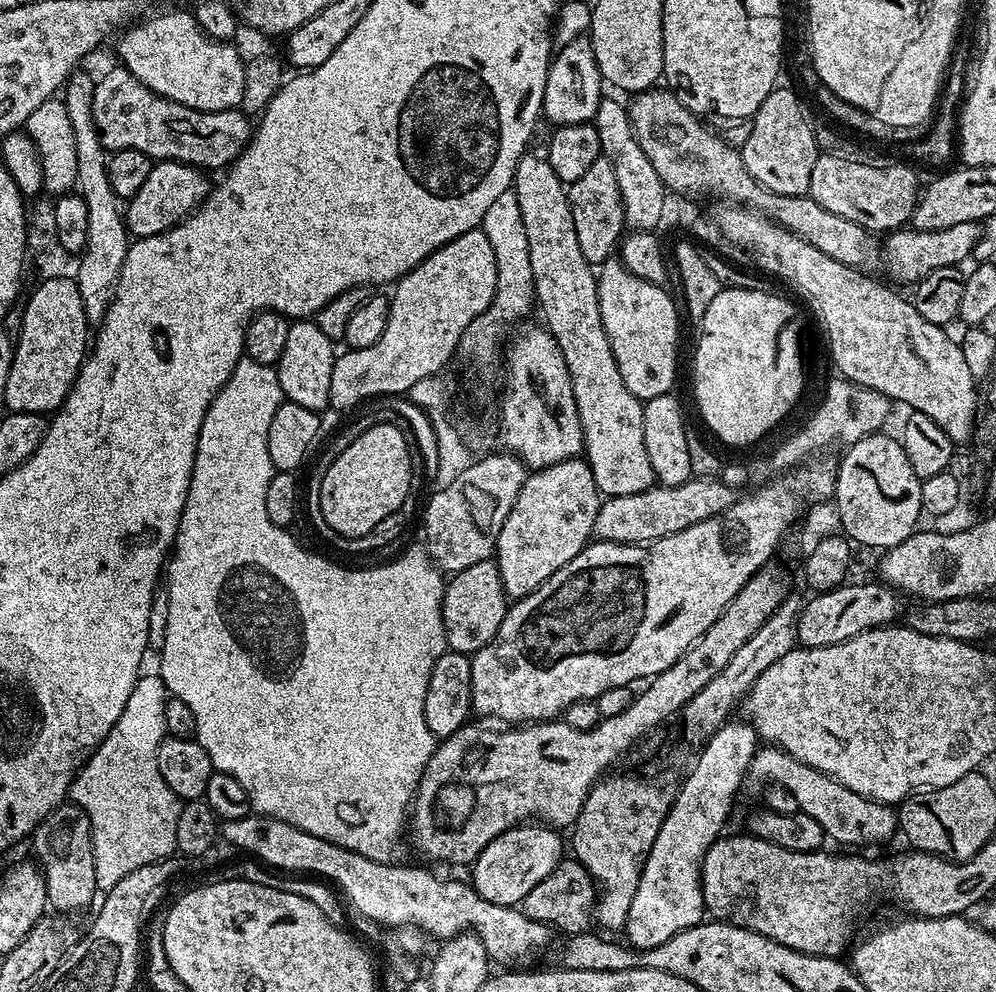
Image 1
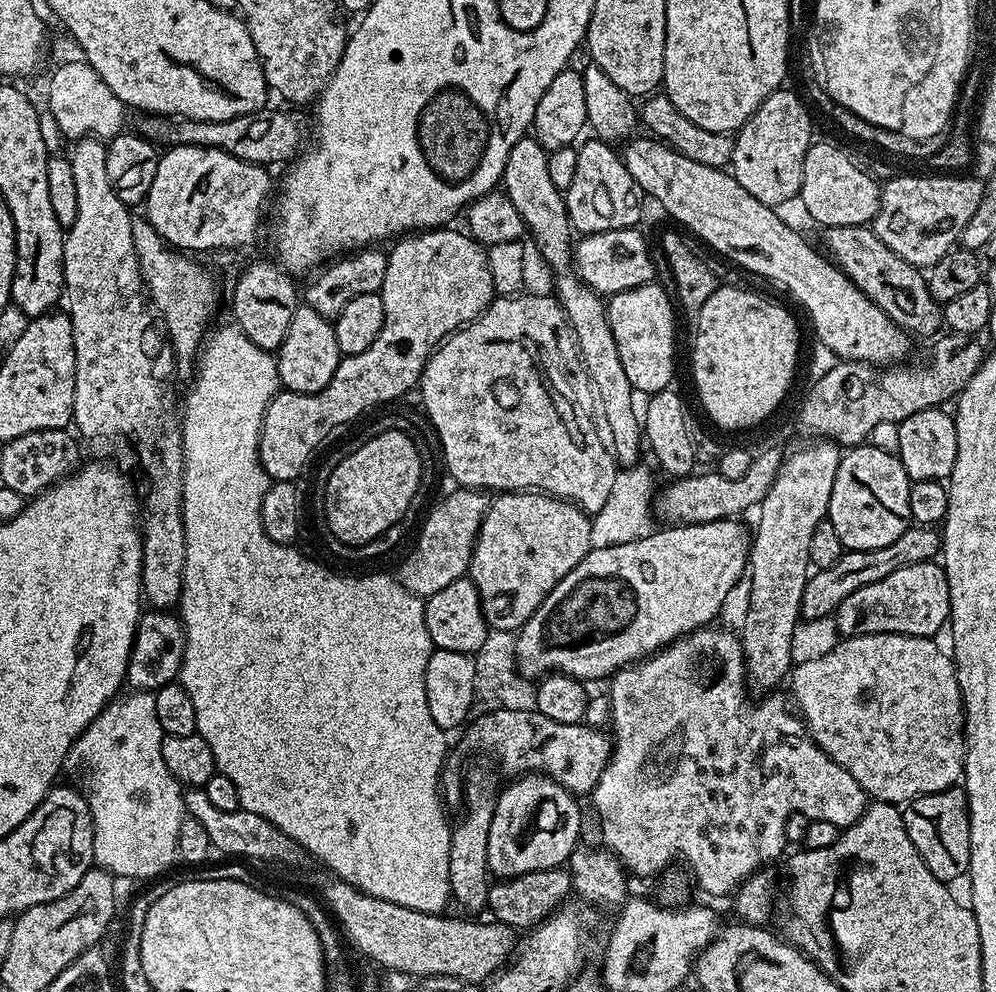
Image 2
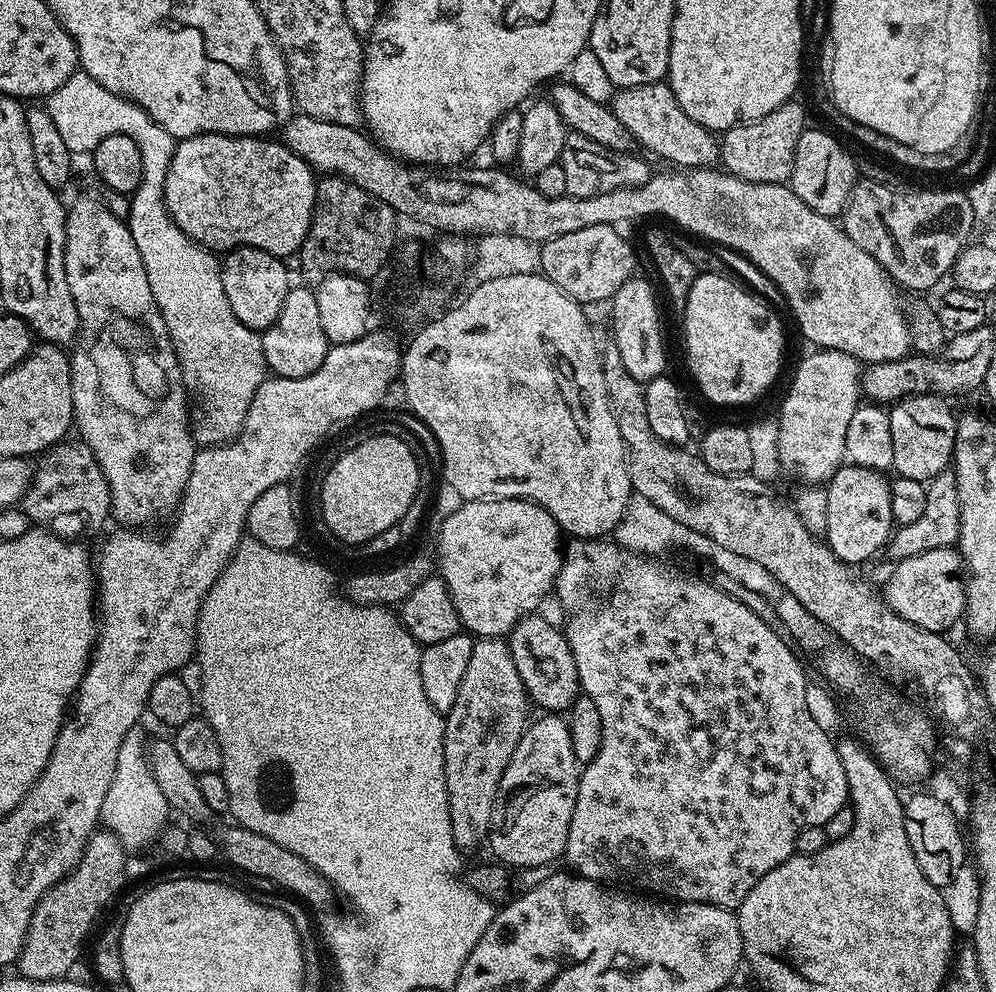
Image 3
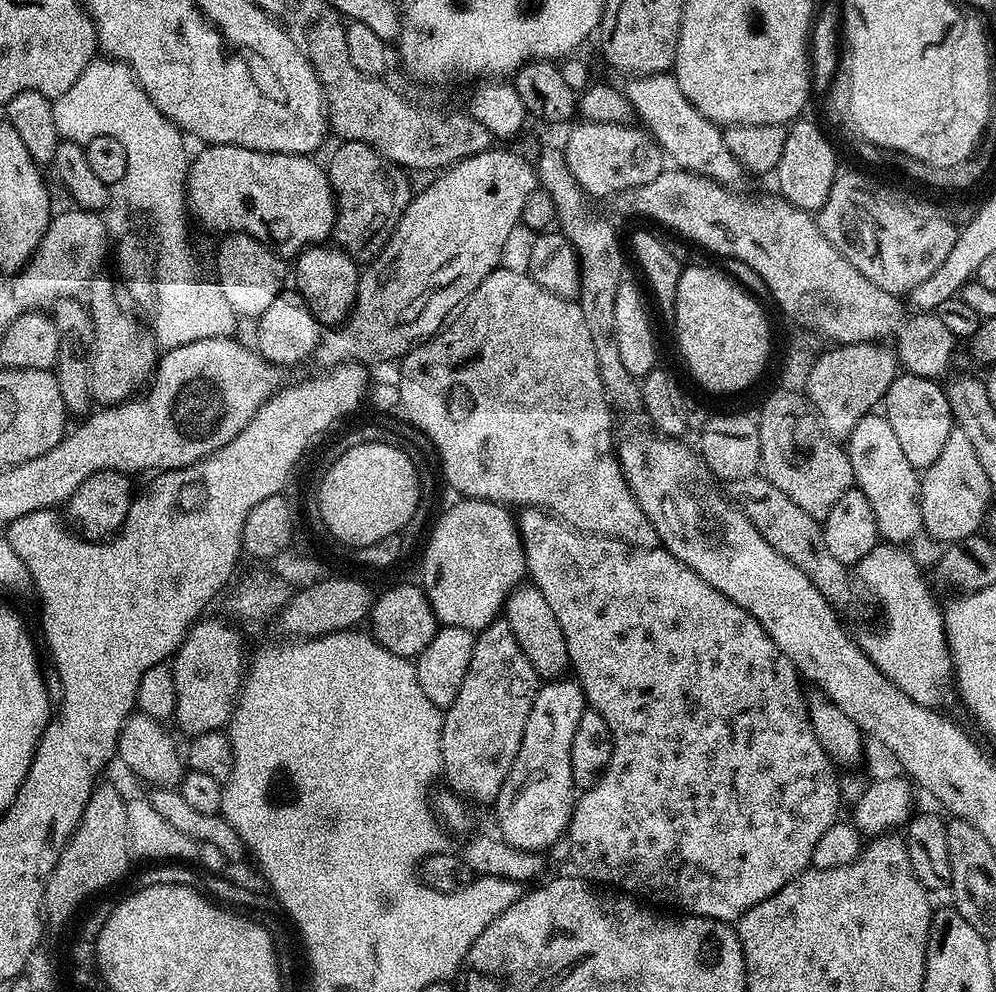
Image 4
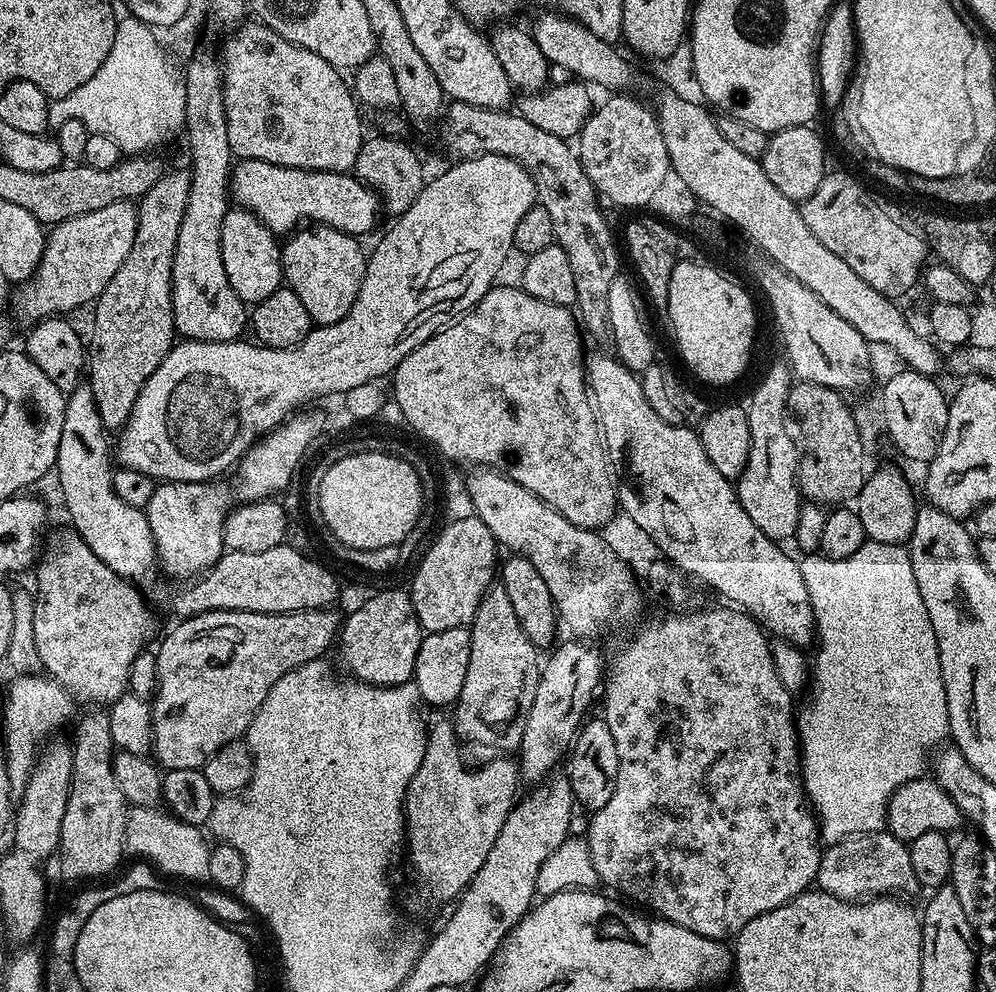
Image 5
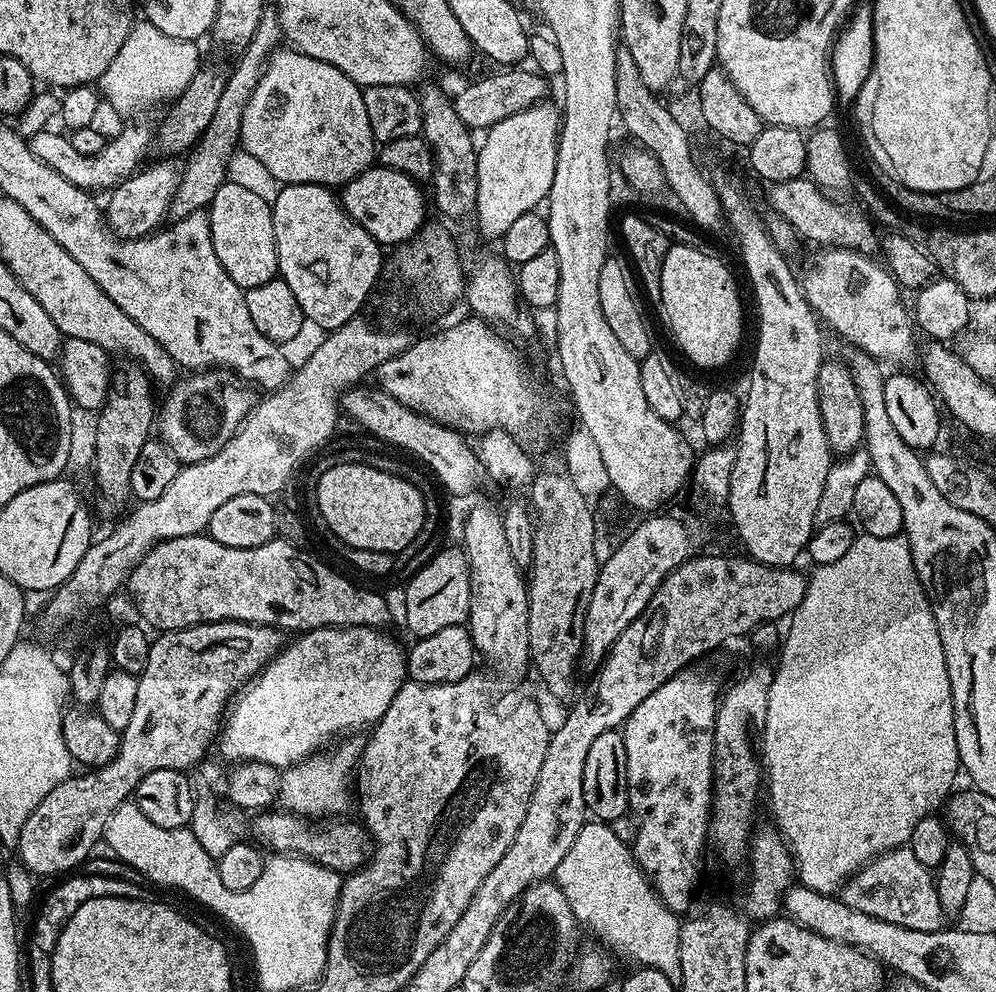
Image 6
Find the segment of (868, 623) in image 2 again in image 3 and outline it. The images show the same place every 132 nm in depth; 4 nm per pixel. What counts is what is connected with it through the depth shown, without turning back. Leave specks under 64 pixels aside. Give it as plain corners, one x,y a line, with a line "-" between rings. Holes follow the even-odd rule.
955,547
926,550
922,554
914,554
914,558
899,561
895,567
888,576
882,599
899,616
906,618
906,622
914,622
914,626
922,630
941,634
961,623
965,581
962,579
960,553

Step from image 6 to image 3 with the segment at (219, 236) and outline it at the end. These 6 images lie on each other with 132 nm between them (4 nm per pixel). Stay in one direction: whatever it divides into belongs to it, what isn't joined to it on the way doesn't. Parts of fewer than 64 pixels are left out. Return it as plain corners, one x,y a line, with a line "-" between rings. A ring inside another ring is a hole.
233,248
223,257
220,270
222,286
226,290
226,298
230,298
230,310
234,310
234,314
238,314
238,318
246,327
253,330
263,330
269,328
278,318
290,287
288,268
284,264
287,263
281,257
257,248

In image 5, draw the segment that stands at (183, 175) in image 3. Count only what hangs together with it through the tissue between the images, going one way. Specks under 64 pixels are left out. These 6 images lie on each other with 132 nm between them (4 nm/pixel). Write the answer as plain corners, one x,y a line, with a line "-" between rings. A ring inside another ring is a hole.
240,160
231,169
230,196
239,207
254,213
271,232
277,234
291,234
305,222
311,222
325,224
345,232
347,236
364,238
375,226
376,219
382,216
382,205
376,191
354,174
311,172
274,166
261,160

